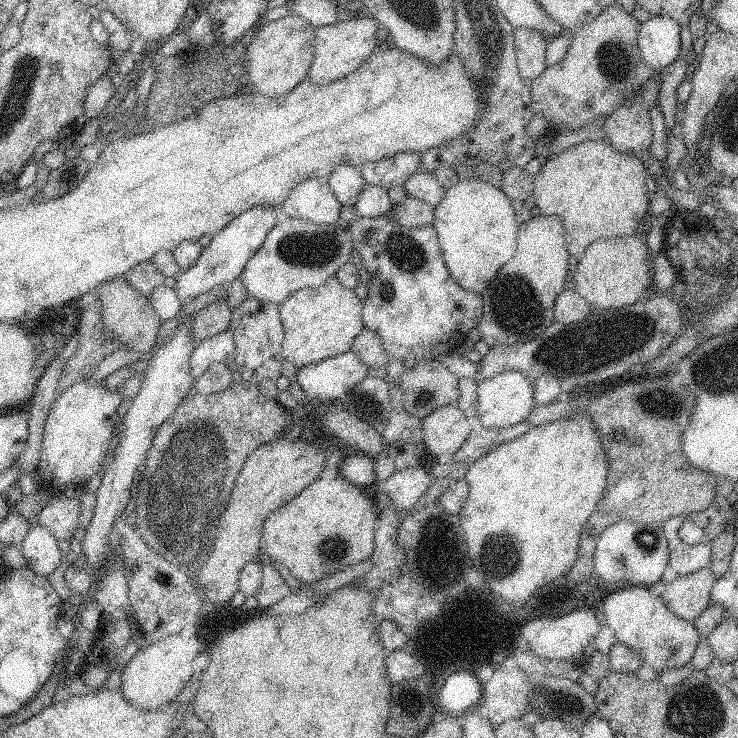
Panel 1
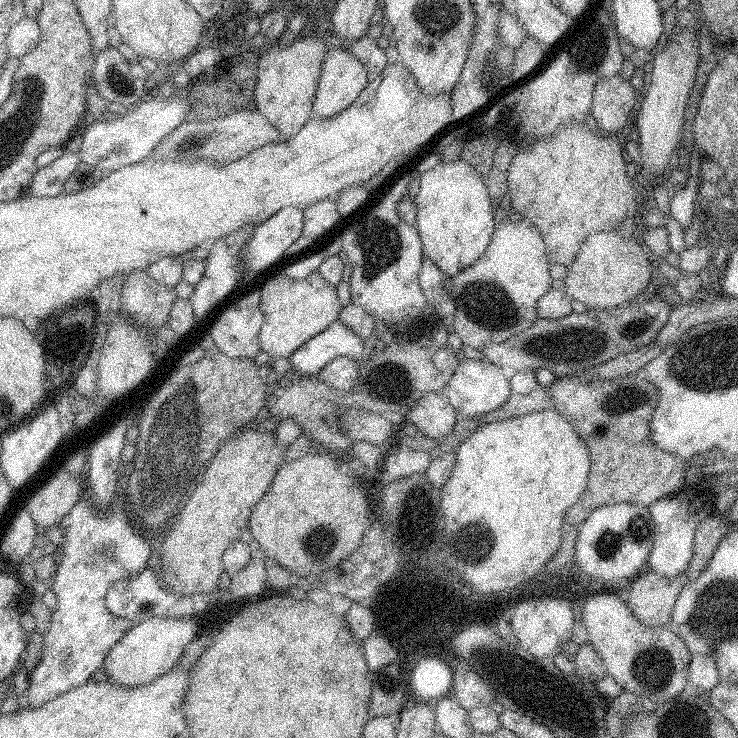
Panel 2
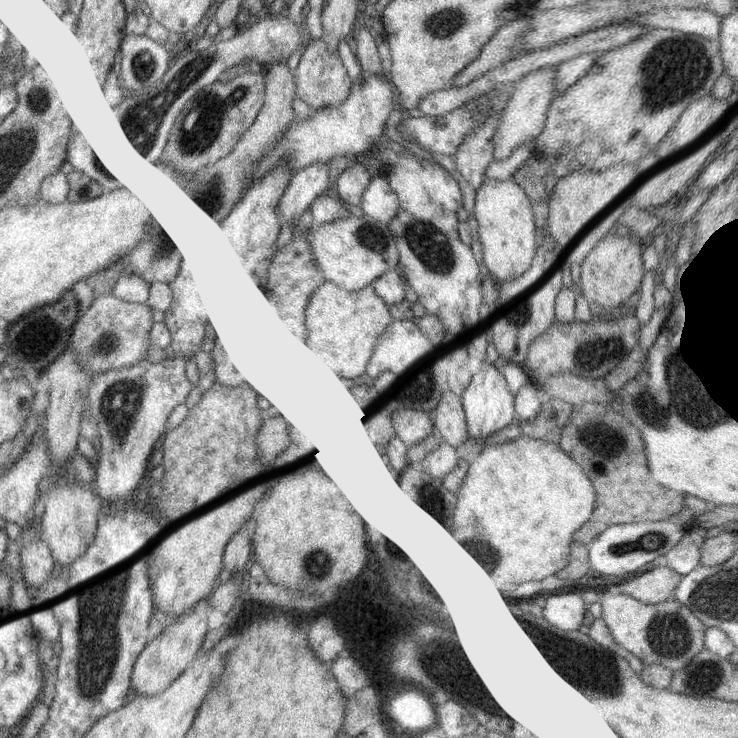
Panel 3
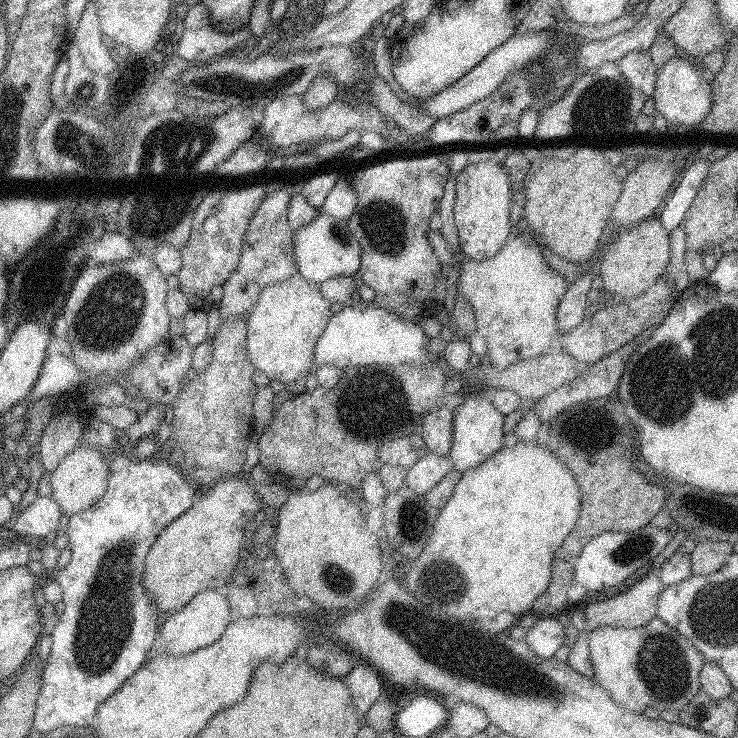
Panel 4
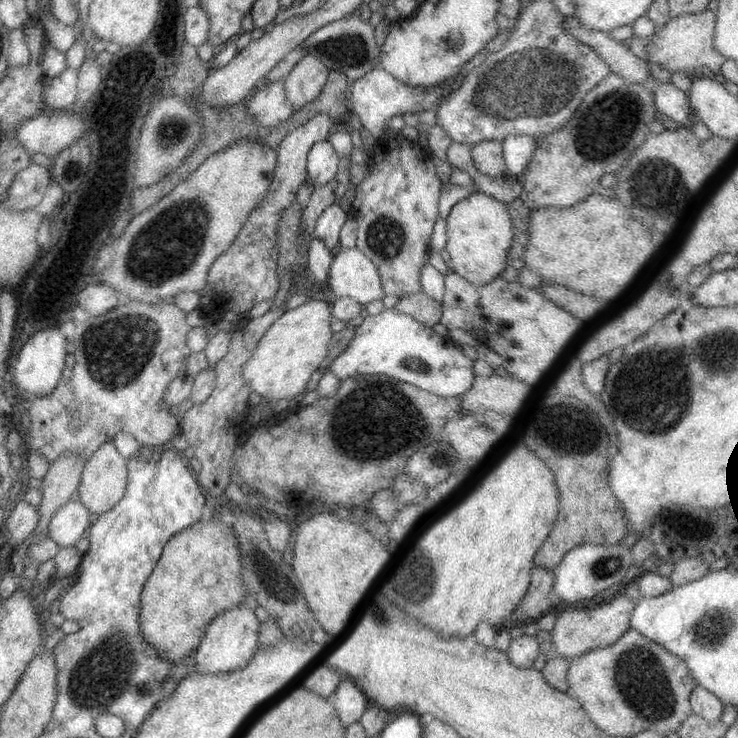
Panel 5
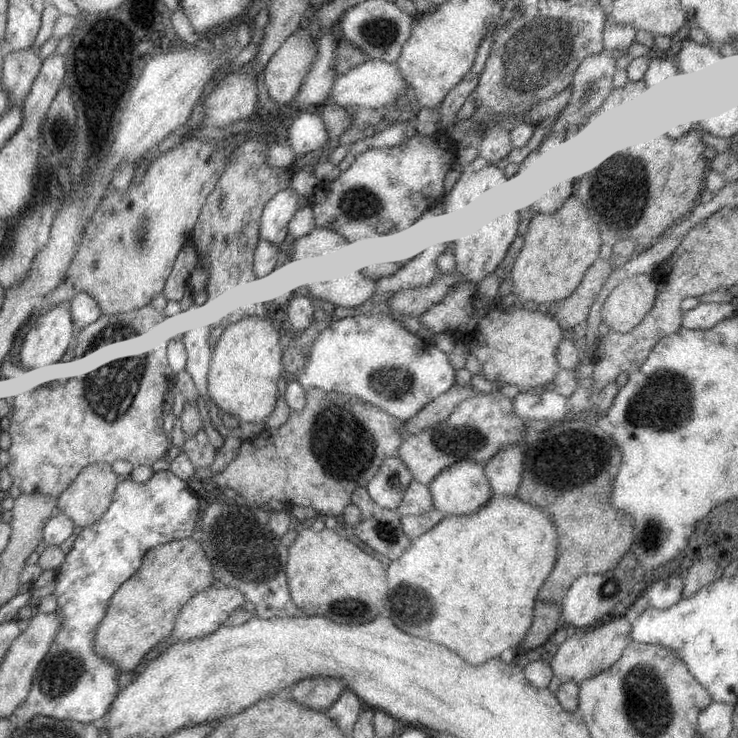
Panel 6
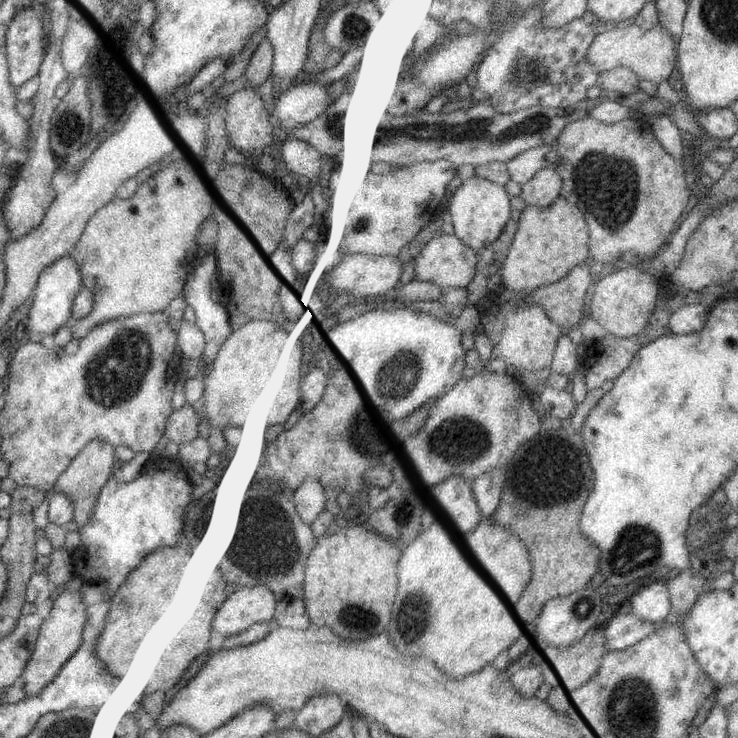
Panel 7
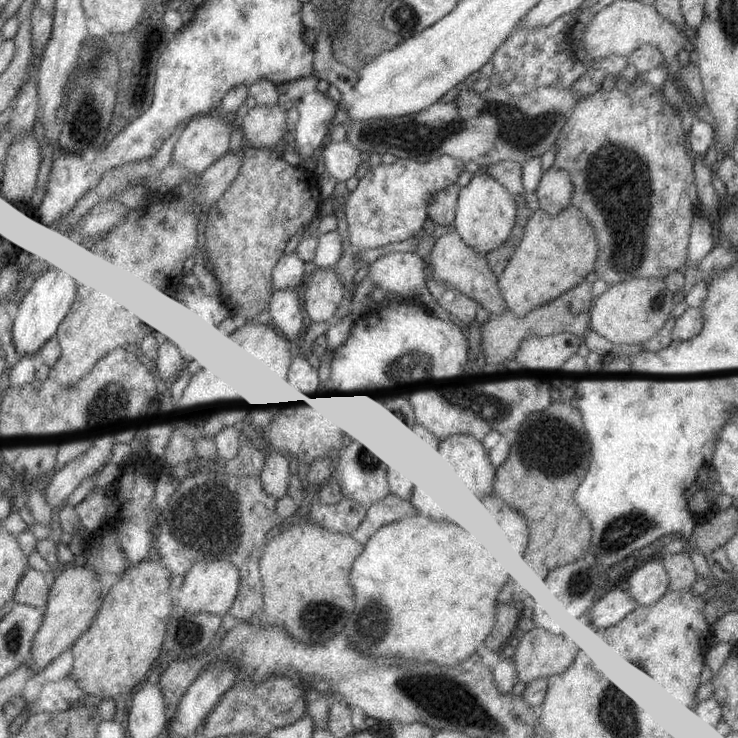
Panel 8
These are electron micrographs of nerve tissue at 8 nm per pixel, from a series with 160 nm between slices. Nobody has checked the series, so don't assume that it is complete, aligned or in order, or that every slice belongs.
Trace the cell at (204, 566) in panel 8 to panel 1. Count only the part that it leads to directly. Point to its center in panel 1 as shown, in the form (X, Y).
(152, 679)

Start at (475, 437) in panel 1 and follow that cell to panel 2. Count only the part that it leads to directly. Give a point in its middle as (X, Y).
(519, 404)

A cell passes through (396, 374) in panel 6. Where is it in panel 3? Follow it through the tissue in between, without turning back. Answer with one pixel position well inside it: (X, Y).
(405, 350)

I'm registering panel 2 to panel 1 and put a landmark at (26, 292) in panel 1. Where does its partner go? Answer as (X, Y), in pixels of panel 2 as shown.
(37, 295)

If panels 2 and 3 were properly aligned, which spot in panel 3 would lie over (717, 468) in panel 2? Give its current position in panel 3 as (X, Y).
(731, 496)

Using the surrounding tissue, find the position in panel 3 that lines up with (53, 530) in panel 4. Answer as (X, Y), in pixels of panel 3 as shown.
(54, 574)

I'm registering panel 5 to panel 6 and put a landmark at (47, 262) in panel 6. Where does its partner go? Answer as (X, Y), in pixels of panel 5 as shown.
(36, 264)

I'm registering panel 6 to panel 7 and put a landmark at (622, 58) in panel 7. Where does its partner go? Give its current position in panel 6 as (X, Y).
(626, 22)

